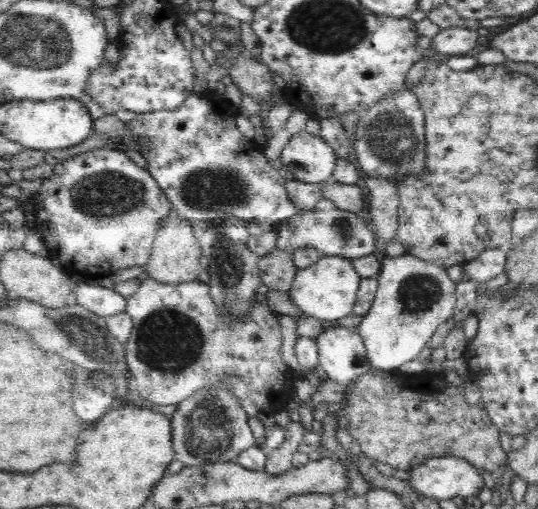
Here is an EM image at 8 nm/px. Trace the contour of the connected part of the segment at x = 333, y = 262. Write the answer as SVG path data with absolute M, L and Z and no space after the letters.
M325 255L321 256L313 265L298 269L288 293L291 301L304 315L319 318L321 321L336 322L339 318L354 313L353 306L362 279L353 267L351 259Z

